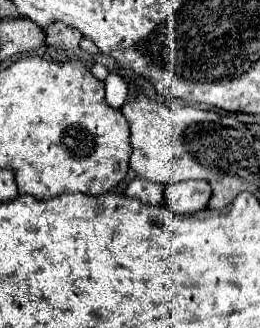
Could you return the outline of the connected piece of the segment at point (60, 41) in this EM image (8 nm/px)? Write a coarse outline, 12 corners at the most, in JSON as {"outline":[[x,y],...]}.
{"outline":[[65,23],[47,27],[47,45],[61,49],[79,47],[81,33]]}

